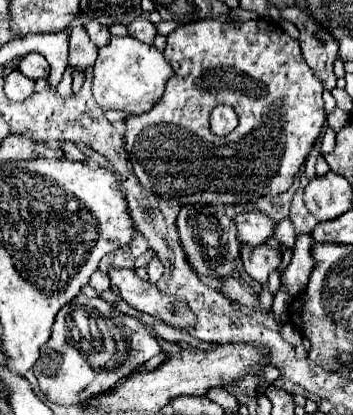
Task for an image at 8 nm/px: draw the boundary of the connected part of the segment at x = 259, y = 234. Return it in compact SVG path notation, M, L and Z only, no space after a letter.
M245 212L235 216L237 238L241 246L257 246L263 244L269 236L273 236L273 222L261 212Z

